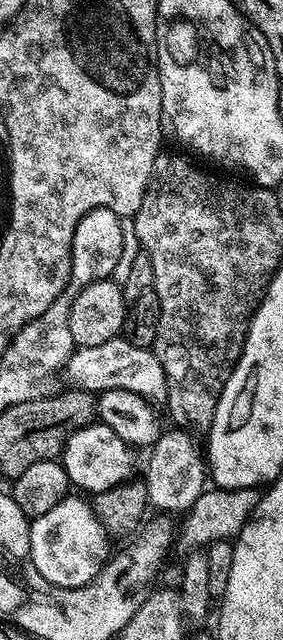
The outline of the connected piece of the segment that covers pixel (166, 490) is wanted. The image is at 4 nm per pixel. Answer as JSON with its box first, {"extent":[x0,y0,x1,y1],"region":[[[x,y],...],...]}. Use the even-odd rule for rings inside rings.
{"extent":[142,427,210,515],"region":[[[172,427],[169,430],[169,433],[168,430],[161,432],[156,444],[151,446],[148,474],[143,474],[142,480],[148,486],[148,499],[153,510],[178,515],[190,508],[198,499],[198,495],[204,493],[210,470],[206,464],[205,450],[201,442],[199,445],[192,438],[191,432],[180,427]]]}

